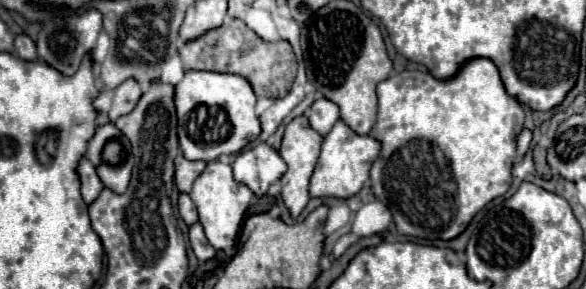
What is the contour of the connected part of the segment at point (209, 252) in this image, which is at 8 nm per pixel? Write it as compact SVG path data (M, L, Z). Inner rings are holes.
M196 222L196 224L190 226L188 238L190 238L190 246L192 246L192 250L194 250L194 254L196 254L196 258L198 258L200 262L206 262L206 260L214 258L216 250L214 250L214 248L210 246L210 242L206 240L204 228L202 228L200 222Z

